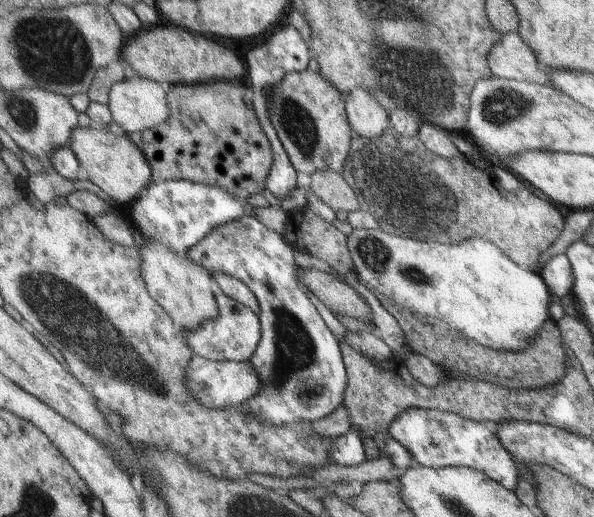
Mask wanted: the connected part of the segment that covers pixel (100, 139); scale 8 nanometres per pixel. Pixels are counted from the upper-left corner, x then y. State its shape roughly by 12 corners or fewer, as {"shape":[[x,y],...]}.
{"shape":[[95,126],[73,131],[88,179],[134,204],[154,183],[130,139]]}

